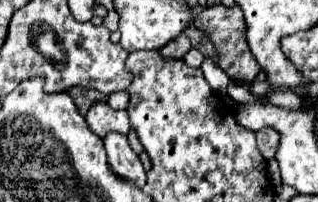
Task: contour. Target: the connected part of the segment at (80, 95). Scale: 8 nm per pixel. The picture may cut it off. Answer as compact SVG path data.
M74 87L74 89L70 89L70 97L74 99L74 103L76 103L80 115L86 115L88 109L90 109L90 105L108 99L108 95L98 93L98 91L86 91L84 87Z

